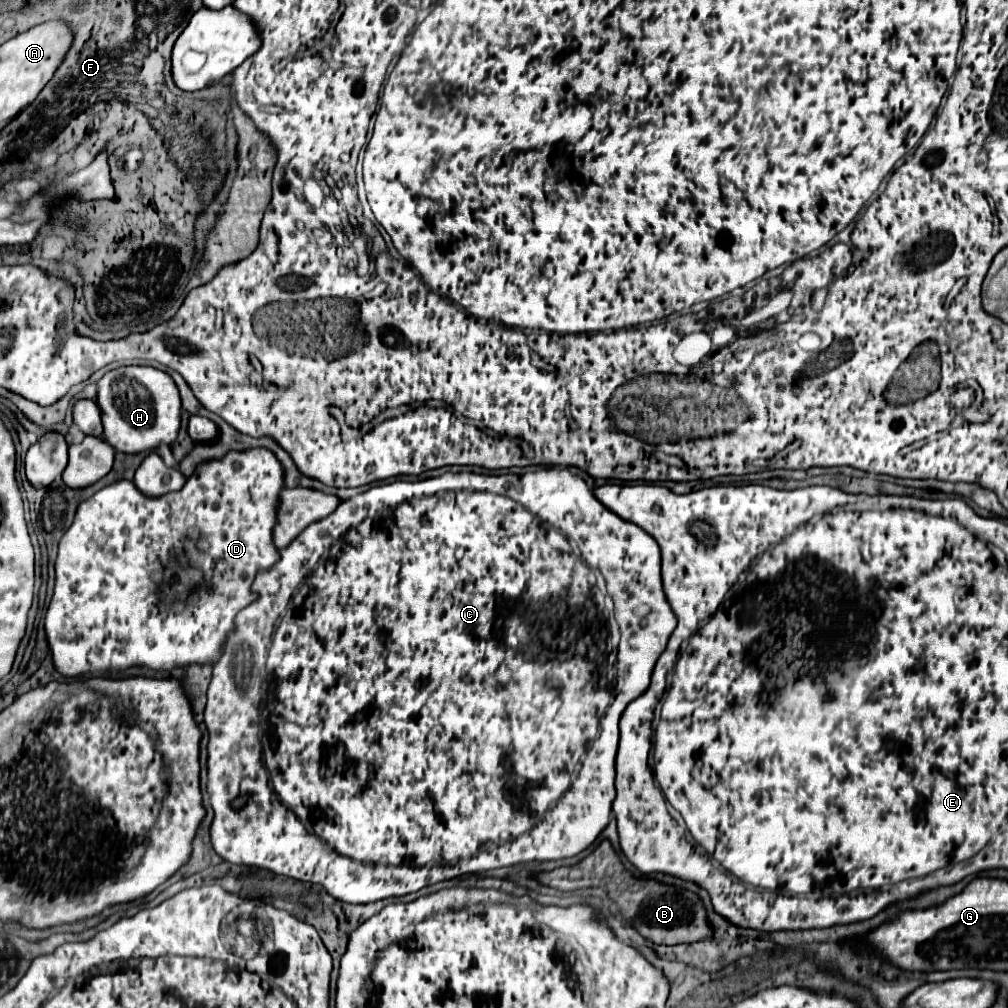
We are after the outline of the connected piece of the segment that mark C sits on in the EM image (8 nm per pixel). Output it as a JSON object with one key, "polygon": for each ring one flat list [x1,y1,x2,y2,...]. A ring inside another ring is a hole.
{"polygon":[[540,469,524,475,486,475,462,471,444,473,440,477,430,477,414,483,396,481,390,485,378,485,342,501,338,509,326,519,308,525,286,549,280,549,280,561,272,569,258,573,252,587,260,595,260,599,238,613,236,633,228,639,222,657,212,669,208,703,204,711,204,723,210,737,206,787,214,809,210,841,214,851,222,859,234,865,256,865,278,875,318,883,338,901,372,903,386,897,402,897,420,891,422,887,466,873,510,867,526,861,566,859,592,845,602,833,602,829,608,825,612,815,612,801,616,797,614,757,620,739,618,721,626,705,648,689,652,669,662,651,666,649,668,639,676,627,676,615,672,613,670,603,666,601,666,593,662,589,658,543,650,535,642,533,642,529,638,529,634,523,622,521,616,513,610,513,610,509,606,509,594,497,592,489,582,477,572,475,566,469],[605,579,608,595,614,599,614,615,620,629,614,699,612,687,604,685,604,677,602,685,598,685,598,673,602,673,602,665,604,661,608,661,608,653,600,651,600,641,596,641,594,637,594,629,604,613,604,595,598,593,596,586,603,585,602,581],[550,601,554,601,554,613,546,609],[562,617,570,617,570,621,574,621,576,617,576,623,582,627,582,637,578,625,574,625,574,637,578,639,572,641,570,637,562,637],[262,669,266,695,262,703,261,728]]}

